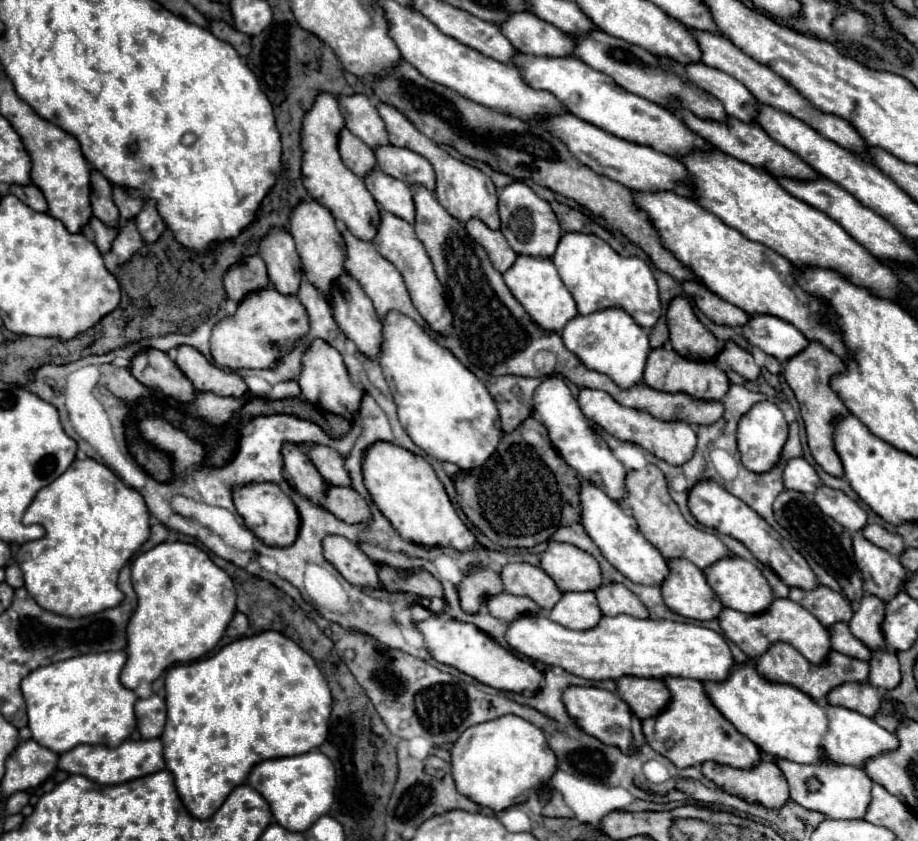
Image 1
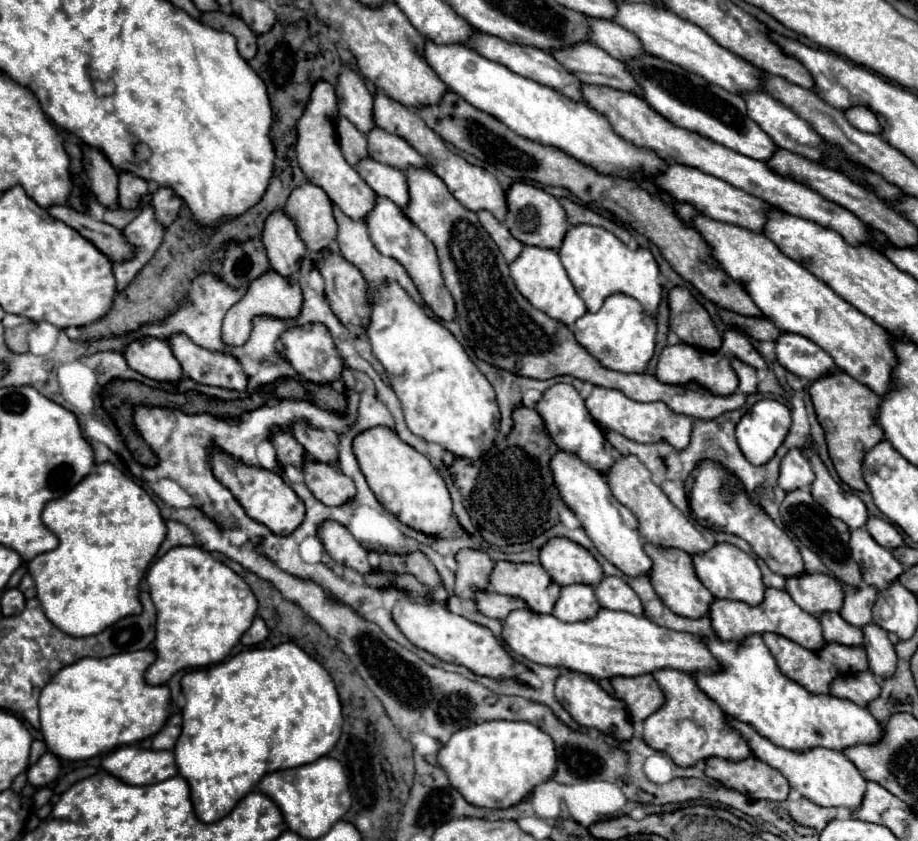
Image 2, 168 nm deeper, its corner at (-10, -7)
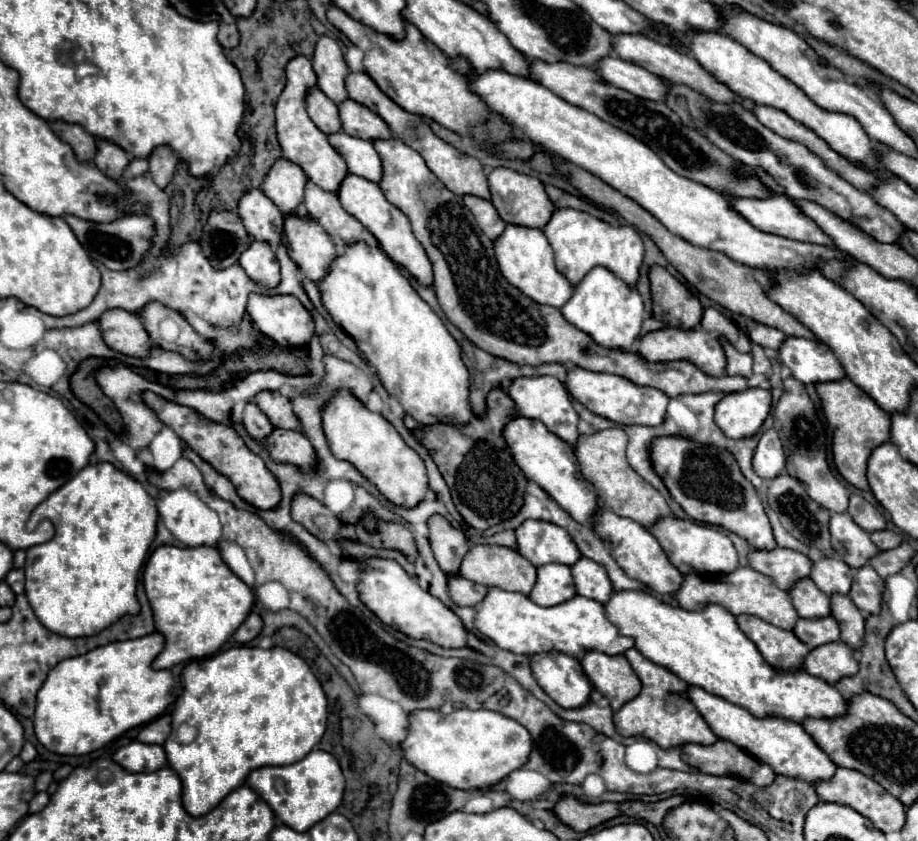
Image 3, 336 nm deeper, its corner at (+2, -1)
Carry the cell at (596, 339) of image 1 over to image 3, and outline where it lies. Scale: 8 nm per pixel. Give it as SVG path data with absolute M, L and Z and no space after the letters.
M593 268L577 286L571 300L561 308L567 322L573 322L579 330L585 330L599 346L617 346L617 350L629 350L639 338L643 324L643 300L635 286L625 284L607 268Z

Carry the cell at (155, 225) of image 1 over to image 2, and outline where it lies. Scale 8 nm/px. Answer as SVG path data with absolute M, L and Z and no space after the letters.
M163 186L159 188L155 194L153 194L153 200L151 200L153 208L155 208L155 216L161 224L169 226L175 218L177 218L177 212L183 204L183 200L169 188L169 186Z

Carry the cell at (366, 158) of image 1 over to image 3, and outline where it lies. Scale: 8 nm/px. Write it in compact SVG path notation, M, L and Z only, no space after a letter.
M317 86L307 94L307 114L323 134L335 134L341 130L341 116L337 114L337 104L331 102Z

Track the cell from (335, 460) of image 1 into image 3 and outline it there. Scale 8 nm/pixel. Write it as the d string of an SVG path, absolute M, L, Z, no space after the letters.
M261 392L255 398L257 406L267 414L267 418L271 420L271 424L275 428L283 428L283 430L301 430L301 420L297 418L297 414L293 412L291 406L291 398L281 394L281 392Z

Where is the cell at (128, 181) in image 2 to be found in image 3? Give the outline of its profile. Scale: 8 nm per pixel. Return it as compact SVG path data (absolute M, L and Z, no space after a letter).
M99 142L97 146L97 156L95 156L95 166L111 180L117 180L125 168L129 166L129 156L125 150L121 150L119 146L111 144L111 142Z

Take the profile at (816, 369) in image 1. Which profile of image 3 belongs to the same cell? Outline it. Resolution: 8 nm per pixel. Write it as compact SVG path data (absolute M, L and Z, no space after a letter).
M849 378L835 380L835 382L819 382L815 384L817 396L821 400L821 410L825 414L827 426L833 430L833 462L839 474L853 484L855 488L869 490L865 468L867 468L867 458L873 448L889 440L889 414L873 402L859 386L855 386Z

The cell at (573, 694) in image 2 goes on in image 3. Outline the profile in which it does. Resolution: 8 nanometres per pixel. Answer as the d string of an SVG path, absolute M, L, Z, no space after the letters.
M547 652L531 658L531 670L537 684L561 708L581 708L589 702L591 682L579 660L561 652Z

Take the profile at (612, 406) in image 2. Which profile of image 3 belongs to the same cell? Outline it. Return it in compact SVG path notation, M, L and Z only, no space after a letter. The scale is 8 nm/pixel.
M571 368L567 376L567 390L569 394L581 402L587 410L597 416L603 416L619 426L637 424L637 426L659 426L665 420L669 398L651 386L637 386L621 376L603 374L603 372L589 372L583 368Z

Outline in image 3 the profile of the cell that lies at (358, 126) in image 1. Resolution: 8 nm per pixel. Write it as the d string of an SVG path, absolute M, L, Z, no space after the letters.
M321 36L315 48L313 56L313 70L317 74L317 86L319 90L331 98L335 104L345 102L347 90L345 90L345 78L349 74L349 68L343 60L341 48L335 40Z

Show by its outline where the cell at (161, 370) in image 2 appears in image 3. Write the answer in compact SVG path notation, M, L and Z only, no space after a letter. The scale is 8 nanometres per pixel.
M119 308L107 310L99 320L99 328L105 344L115 352L133 358L147 358L153 350L149 334L137 314Z

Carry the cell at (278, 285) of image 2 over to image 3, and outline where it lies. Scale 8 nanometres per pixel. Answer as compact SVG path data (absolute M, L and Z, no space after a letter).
M251 242L251 246L241 254L239 266L249 274L249 278L265 288L275 288L281 280L279 262L275 258L275 252L265 242Z

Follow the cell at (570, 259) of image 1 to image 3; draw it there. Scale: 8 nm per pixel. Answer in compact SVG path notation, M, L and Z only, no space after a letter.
M573 208L555 210L549 224L543 228L553 252L557 270L575 286L585 278L593 266L609 266L617 278L625 278L629 286L639 282L639 268L643 264L643 242L639 234L631 226L611 226L587 212L579 212Z

